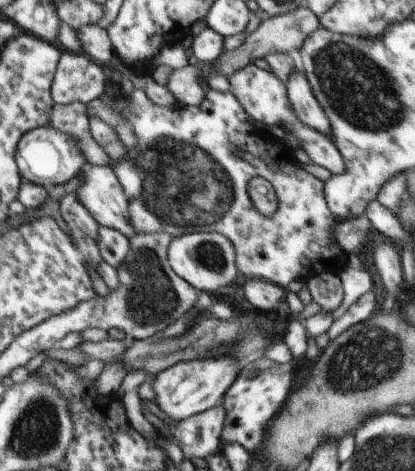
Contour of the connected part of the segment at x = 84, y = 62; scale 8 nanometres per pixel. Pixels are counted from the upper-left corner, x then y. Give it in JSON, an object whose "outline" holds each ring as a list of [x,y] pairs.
{"outline":[[[64,51],[59,58],[50,90],[55,104],[67,105],[79,102],[87,105],[93,99],[101,98],[105,94],[105,85],[107,85],[107,79],[102,63],[89,59],[87,54]]]}

